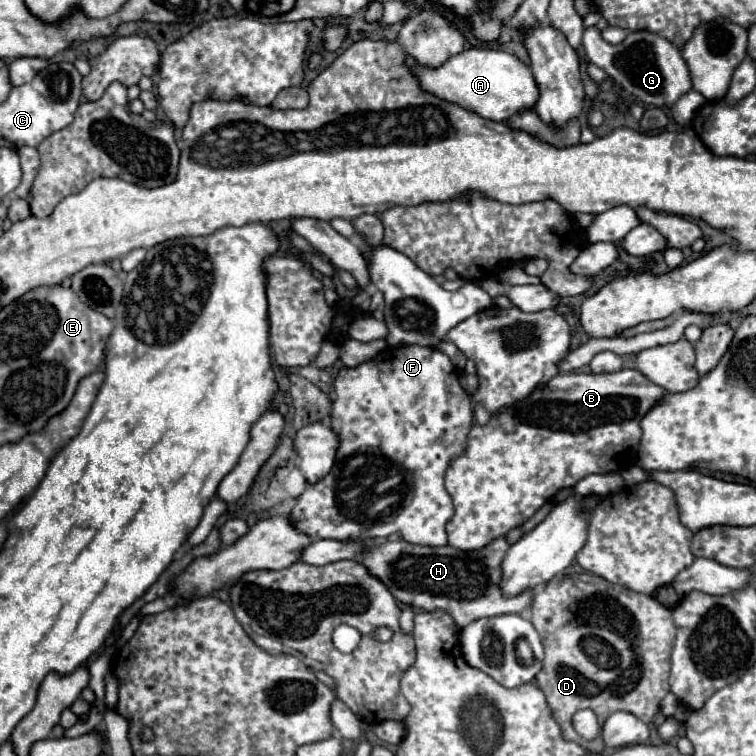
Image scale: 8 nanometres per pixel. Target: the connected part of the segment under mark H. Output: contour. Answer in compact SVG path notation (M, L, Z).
M505 537L495 539L481 551L459 551L449 545L445 547L421 547L401 539L381 541L361 551L361 563L377 577L393 597L407 605L423 611L445 611L453 617L457 627L465 627L477 617L495 617L505 613L521 613L531 603L531 591L523 591L517 597L503 597L499 589L501 561L507 553L509 543Z

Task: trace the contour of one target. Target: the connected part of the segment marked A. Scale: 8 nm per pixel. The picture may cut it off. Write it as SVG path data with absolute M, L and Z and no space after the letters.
M471 47L449 57L439 67L423 67L407 55L405 65L413 73L413 77L417 77L421 89L425 89L427 93L433 93L435 97L441 97L445 101L453 101L493 121L505 121L517 111L533 107L539 97L537 83L529 67L515 55L509 55L499 49Z

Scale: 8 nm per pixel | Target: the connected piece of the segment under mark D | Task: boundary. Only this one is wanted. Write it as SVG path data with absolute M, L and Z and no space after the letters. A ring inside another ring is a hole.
M573 573L563 579L553 579L535 591L533 597L531 623L539 631L545 647L543 669L535 681L545 693L563 737L577 741L591 753L601 753L605 745L601 737L601 743L597 743L597 739L593 743L577 735L571 717L579 709L595 711L599 725L615 711L627 711L651 723L659 713L661 699L669 693L671 651L675 643L673 615L671 609L665 609L655 599L643 601L641 597L645 595L631 593L591 573ZM601 675L607 679L605 685L611 685L603 687L607 691L601 691Z

